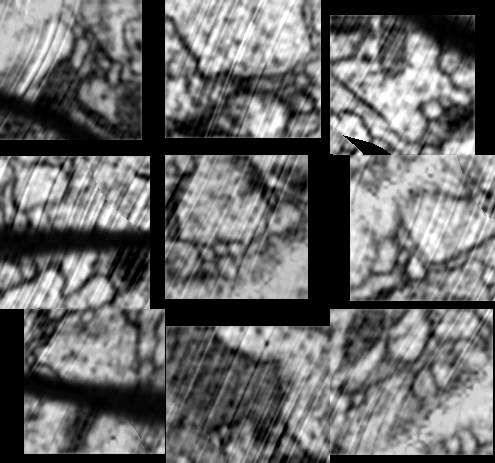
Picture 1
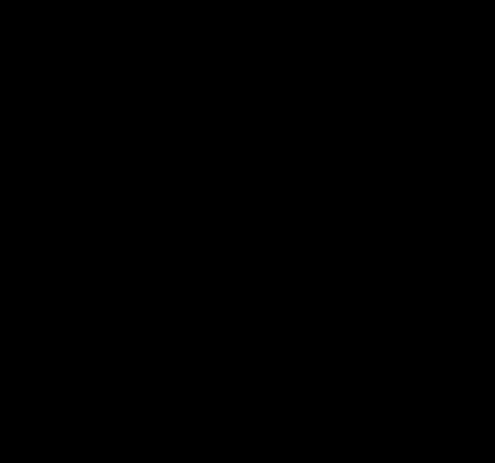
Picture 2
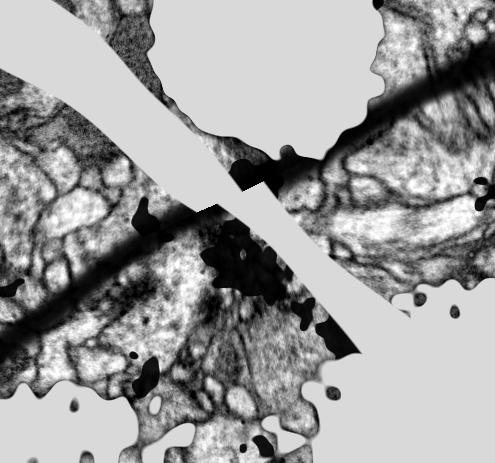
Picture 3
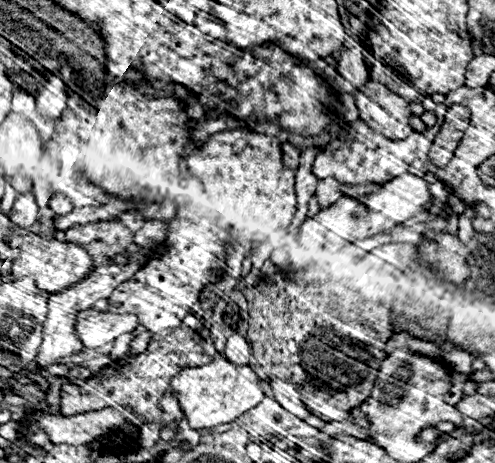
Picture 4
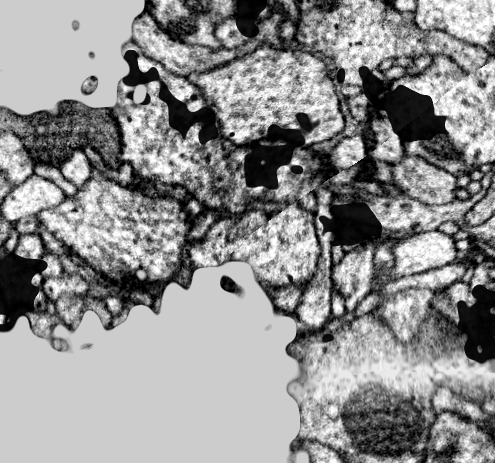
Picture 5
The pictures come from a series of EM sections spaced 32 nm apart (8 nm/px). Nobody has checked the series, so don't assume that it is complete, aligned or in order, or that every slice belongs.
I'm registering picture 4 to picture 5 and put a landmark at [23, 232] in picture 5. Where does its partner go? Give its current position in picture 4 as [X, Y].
[18, 194]

